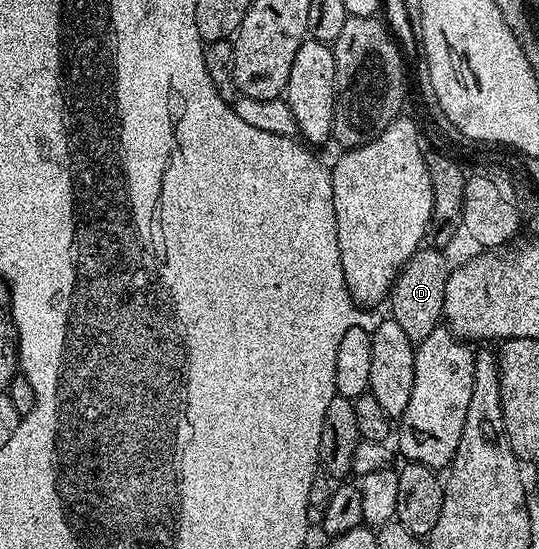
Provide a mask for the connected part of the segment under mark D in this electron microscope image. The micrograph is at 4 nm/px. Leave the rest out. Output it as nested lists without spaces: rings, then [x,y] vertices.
[[[423,246],[414,253],[398,277],[394,279],[394,285],[390,288],[388,305],[390,304],[389,315],[396,322],[400,322],[404,334],[415,342],[428,338],[432,330],[436,330],[443,323],[444,317],[444,286],[448,286],[451,265],[446,265],[446,260],[441,251],[429,246]]]

